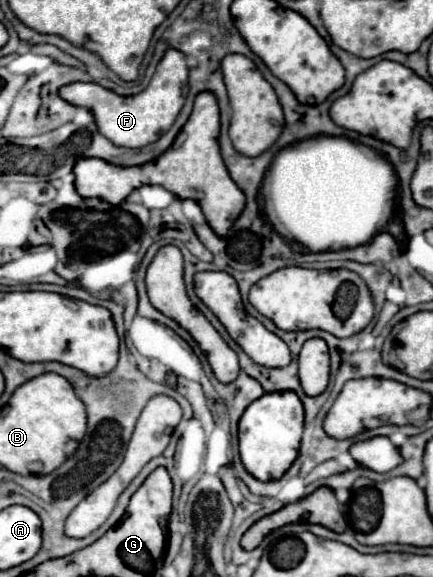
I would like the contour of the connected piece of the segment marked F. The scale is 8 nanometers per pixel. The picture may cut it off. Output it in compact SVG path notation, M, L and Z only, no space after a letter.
M167 49L167 53L163 55L163 59L157 65L155 75L151 77L151 83L147 85L147 89L133 97L121 97L95 83L69 83L69 85L61 87L59 95L67 103L89 109L95 117L97 129L113 145L139 149L149 143L155 143L173 125L175 117L179 115L179 111L185 103L187 91L189 91L189 85L187 85L185 55L177 49Z

